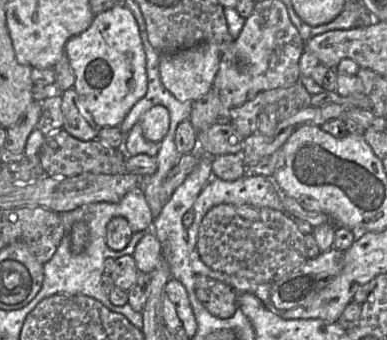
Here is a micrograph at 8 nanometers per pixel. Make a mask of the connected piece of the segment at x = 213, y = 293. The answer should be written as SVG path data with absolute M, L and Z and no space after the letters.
M194 274L198 300L214 316L229 318L238 308L239 293L228 283L203 274Z

